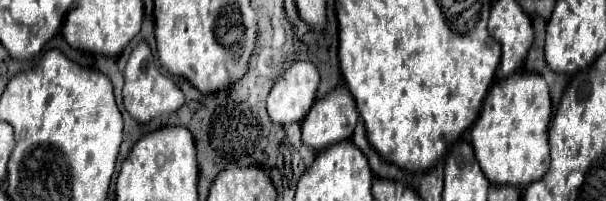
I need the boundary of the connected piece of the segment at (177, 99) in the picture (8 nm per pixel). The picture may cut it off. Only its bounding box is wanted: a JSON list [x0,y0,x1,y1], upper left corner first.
[123,43,185,123]

